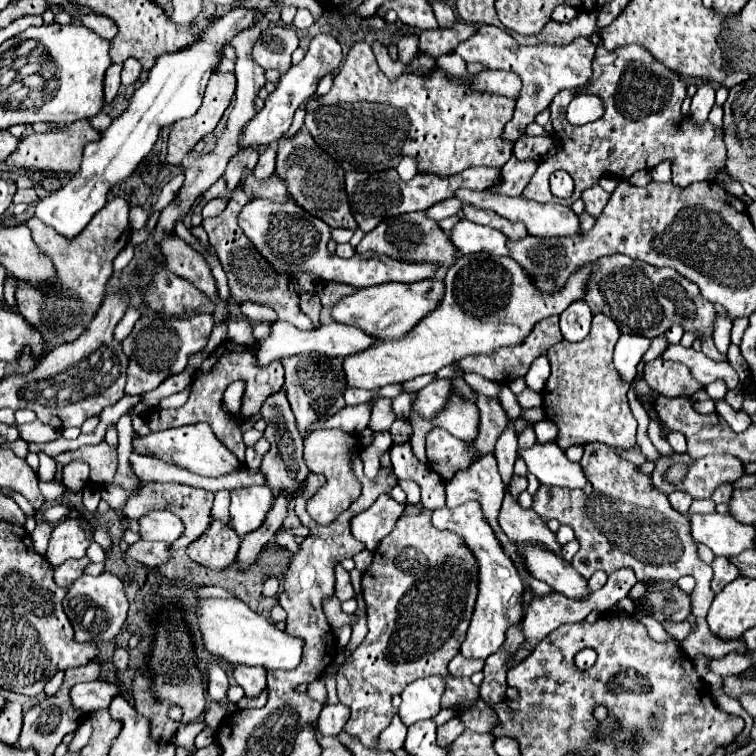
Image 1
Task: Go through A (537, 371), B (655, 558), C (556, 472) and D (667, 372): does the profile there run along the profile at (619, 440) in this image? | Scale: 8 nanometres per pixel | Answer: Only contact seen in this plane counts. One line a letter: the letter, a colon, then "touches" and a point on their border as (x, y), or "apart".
A: touches (550, 373)
B: touches (603, 443)
C: touches (560, 447)
D: apart

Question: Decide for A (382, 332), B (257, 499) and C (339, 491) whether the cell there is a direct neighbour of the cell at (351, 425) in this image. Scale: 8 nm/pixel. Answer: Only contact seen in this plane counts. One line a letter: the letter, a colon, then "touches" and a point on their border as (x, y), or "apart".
A: apart
B: apart
C: touches (336, 428)

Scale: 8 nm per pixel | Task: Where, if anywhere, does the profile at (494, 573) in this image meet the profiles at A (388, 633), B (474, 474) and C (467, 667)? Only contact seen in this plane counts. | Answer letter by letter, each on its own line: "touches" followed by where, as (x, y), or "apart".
A: touches (478, 570)
B: touches (494, 535)
C: touches (470, 659)

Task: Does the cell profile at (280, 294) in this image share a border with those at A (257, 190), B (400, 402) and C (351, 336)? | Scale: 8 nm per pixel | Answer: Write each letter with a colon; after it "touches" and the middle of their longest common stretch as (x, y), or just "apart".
A: touches (245, 192)
B: apart
C: touches (295, 325)

